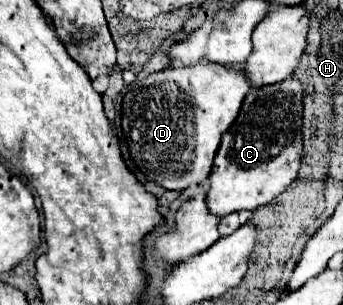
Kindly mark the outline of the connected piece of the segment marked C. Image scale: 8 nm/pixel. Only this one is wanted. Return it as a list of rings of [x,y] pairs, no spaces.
[[[293,75],[277,85],[263,85],[247,93],[235,123],[223,135],[209,175],[211,189],[207,193],[207,205],[215,215],[223,217],[243,209],[255,211],[293,183],[303,157],[301,119],[303,83]]]

